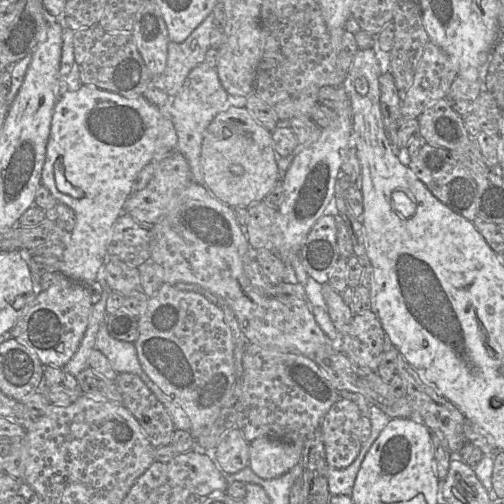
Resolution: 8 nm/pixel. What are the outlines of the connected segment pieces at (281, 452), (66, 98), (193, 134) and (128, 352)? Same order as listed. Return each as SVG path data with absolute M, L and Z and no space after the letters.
M261 437L250 442L249 467L263 479L279 477L300 462L303 446Z
M86 84L58 98L51 120L41 183L58 202L68 205L76 216L72 232L65 234L64 273L61 273L64 276L78 282L97 279L102 286L105 283L104 263L113 226L124 211L139 172L153 159L162 119L160 109L142 96L127 98Z
M201 63L193 68L185 79L182 87L168 103L168 112L177 135L177 151L187 160L191 181L203 186L209 195L213 195L204 182L200 155L204 133L215 116L230 107L245 108L245 96L233 96L225 91L218 77L216 68Z
M103 322L101 326L99 327L97 336L96 336L96 344L95 348L100 350L106 358L109 360L112 368L117 372L117 373L133 373L139 376L142 381L150 388L150 390L154 393L154 395L157 397L157 399L164 405L165 407L165 402L163 400L160 400L163 398L165 393L149 378L149 376L145 373L143 370L140 361L138 359L137 355L137 350L135 348L134 343L132 342L127 342L127 341L122 341L113 338L107 329L106 324Z

